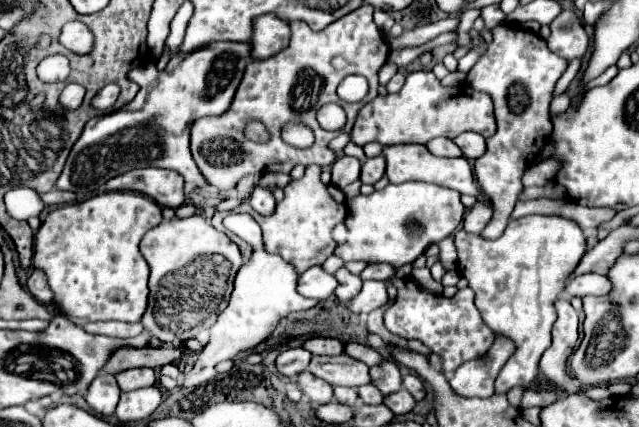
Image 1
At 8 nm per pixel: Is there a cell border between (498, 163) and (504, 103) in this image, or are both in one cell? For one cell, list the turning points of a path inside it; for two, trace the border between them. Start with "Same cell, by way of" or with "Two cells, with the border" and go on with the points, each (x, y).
Same cell, by way of (500, 163), (497, 146), (499, 136)

